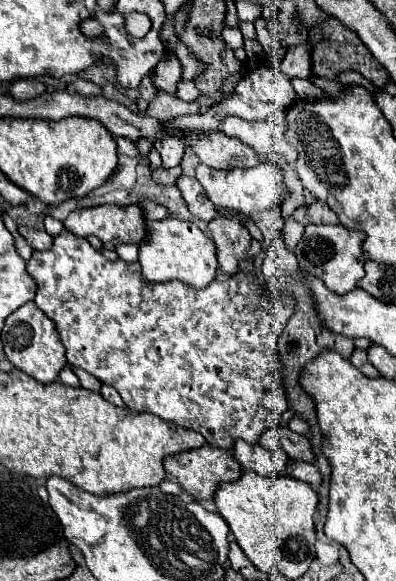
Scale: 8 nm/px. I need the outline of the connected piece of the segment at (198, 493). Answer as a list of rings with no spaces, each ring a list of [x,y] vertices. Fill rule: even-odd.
[[[205,444],[201,448],[195,448],[195,450],[189,450],[189,452],[181,452],[177,456],[165,458],[165,470],[195,500],[211,500],[215,496],[219,484],[223,484],[223,482],[235,482],[241,476],[241,466],[233,458],[233,452],[223,450],[223,448],[213,448],[209,444]]]

